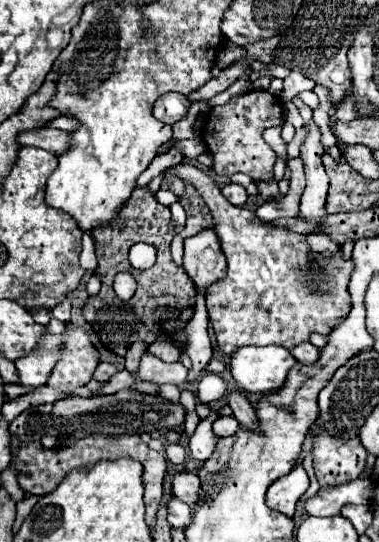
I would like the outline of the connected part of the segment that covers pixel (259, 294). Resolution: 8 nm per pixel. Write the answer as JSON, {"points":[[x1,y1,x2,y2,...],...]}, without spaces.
{"points":[[181,163,173,169,175,175,179,175,183,181,189,181,197,187,197,191,203,195,205,205,209,207,213,219,215,219,215,231,221,241,221,249,227,257,227,279,215,281,207,289,207,311,209,321,213,325,217,345,225,355,233,355,239,347,245,345,281,345,281,347,295,347,311,337,311,333,327,335,331,329,343,321,349,313,349,275,353,271,351,261,343,261,341,253,335,255,311,255,309,245,303,235,293,233,287,227,279,227,273,223,261,221,255,211,249,211,245,207,231,205,221,191,217,189,215,181,207,175,203,175,197,167]]}

